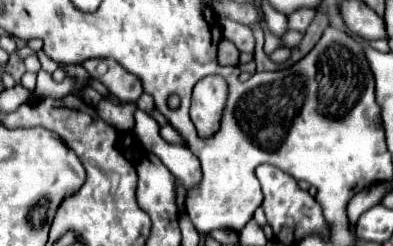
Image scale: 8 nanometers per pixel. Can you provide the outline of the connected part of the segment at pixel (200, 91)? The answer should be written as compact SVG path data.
M208 76L196 84L192 94L190 116L200 138L210 138L220 130L226 98L228 84L222 76Z

